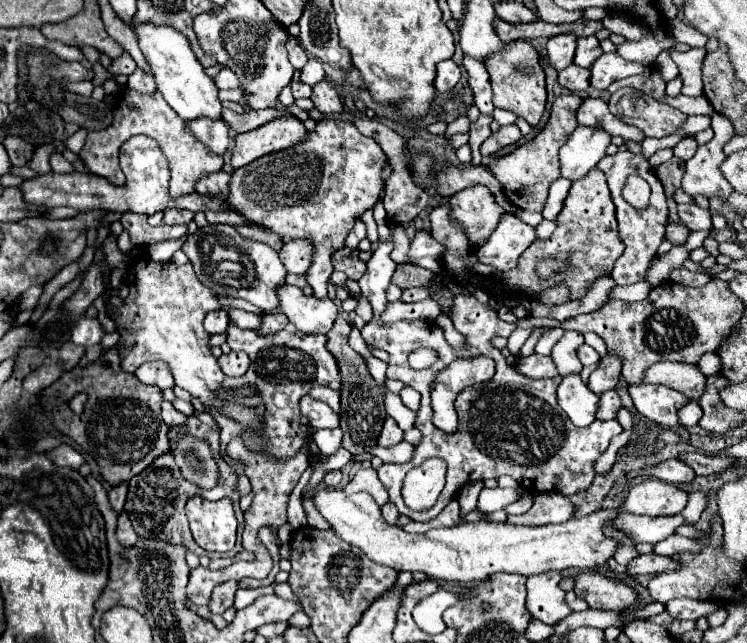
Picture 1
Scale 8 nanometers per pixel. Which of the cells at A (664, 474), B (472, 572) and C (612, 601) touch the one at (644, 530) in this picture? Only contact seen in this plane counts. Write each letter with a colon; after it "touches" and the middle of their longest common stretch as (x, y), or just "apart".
A: apart
B: touches (615, 522)
C: apart

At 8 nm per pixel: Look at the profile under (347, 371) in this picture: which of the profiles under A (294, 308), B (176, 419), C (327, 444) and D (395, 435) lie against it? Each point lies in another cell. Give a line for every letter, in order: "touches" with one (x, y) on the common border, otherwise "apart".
A: touches (332, 325)
B: apart
C: touches (342, 435)
D: touches (381, 430)

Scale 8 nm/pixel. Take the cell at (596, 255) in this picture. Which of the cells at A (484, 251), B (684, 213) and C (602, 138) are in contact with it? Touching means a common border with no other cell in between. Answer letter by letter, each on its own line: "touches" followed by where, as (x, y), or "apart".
A: touches (518, 259)
B: apart
C: touches (584, 175)

